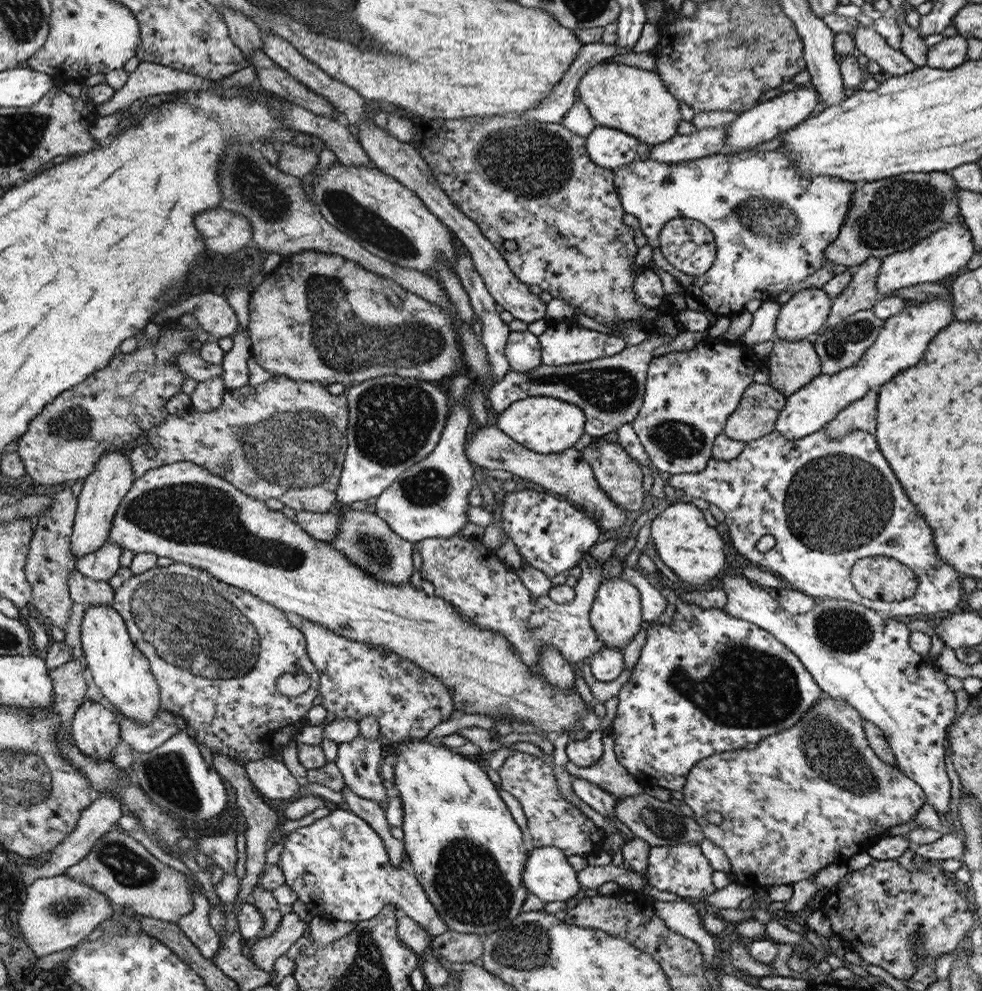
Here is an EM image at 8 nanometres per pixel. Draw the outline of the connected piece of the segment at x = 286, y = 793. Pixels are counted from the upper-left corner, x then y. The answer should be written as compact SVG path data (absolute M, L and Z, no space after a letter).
M280 752L245 765L248 779L258 793L270 800L290 798L299 793L298 780L284 766Z

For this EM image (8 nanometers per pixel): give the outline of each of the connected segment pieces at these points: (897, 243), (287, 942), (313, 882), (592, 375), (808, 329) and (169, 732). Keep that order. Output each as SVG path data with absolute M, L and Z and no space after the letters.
M950 172L907 173L859 184L840 233L826 249L824 258L848 268L867 258L885 256L912 248L944 225L960 219L955 188Z
M285 910L282 921L274 934L263 937L254 944L250 953L252 961L262 970L270 973L274 968L276 958L282 956L293 944L296 944L296 941L302 938L306 928L309 928L309 924L296 913Z
M341 807L330 811L327 816L312 824L300 827L279 841L284 845L278 865L284 873L287 884L297 894L297 900L308 907L311 914L327 921L362 922L374 918L386 905L396 905L400 913L412 918L430 936L436 938L449 929L438 916L434 905L428 900L422 885L415 875L400 866L392 866L382 838L376 830L360 815Z
M666 314L660 316L658 320L658 332L654 332L638 345L628 345L614 356L564 366L540 364L534 370L528 370L526 374L516 370L506 372L504 378L491 386L490 406L501 413L513 402L523 398L534 396L558 398L568 404L574 404L584 412L586 416L584 432L593 438L616 431L624 424L631 424L643 403L646 376L650 361L654 358L654 350L685 330L677 314Z
M822 287L798 291L780 308L775 338L784 341L812 339L826 324L832 304Z
M123 715L119 716L124 741L139 753L150 752L158 748L162 743L180 731L176 725L166 724L158 718L150 725L140 725L139 723L130 721Z

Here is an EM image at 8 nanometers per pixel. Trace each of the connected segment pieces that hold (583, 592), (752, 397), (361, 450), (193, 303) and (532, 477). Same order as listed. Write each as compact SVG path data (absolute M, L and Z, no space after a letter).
M460 534L452 538L426 538L416 542L415 548L422 558L421 576L434 584L435 596L450 602L464 620L474 622L482 630L502 634L532 675L541 674L539 655L545 647L553 647L573 667L603 649L590 622L602 564L590 554L580 559L579 567L585 577L577 581L576 596L568 603L558 604L548 595L532 598L518 574L509 570L498 559L496 549L488 548L482 539Z
M752 383L742 394L738 408L728 417L724 434L746 444L774 432L786 399L768 383Z
M390 375L352 384L344 394L350 405L350 420L347 424L347 456L339 478L338 499L350 506L352 502L380 496L400 473L426 459L436 448L448 418L448 393L428 381Z
M217 292L194 293L192 298L159 312L155 322L160 325L163 321L178 320L186 313L194 314L200 326L210 334L211 339L216 341L226 336L233 336L239 328L238 318L227 302L227 298Z
M486 425L468 436L465 454L470 462L478 464L483 469L507 470L512 472L518 481L540 484L552 494L570 500L596 518L602 530L619 530L626 521L628 510L616 506L616 502L608 498L608 494L598 486L592 467L574 447L556 454L540 454L527 450L496 425Z

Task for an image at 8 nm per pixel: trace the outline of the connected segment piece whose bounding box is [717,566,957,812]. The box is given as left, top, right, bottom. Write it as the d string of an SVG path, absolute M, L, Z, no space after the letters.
M730 566L728 572L722 572L717 584L727 594L727 603L723 608L729 615L750 621L772 633L800 660L825 696L848 702L858 710L863 720L882 729L896 758L897 767L921 787L926 802L934 810L950 810L952 786L946 772L944 739L946 728L954 719L956 692L947 686L947 675L944 672L934 666L927 656L914 652L912 632L907 624L883 616L860 603L832 597L822 597L821 602L814 598L816 605L808 613L789 613L765 587L750 581L740 571L736 572L734 566Z

